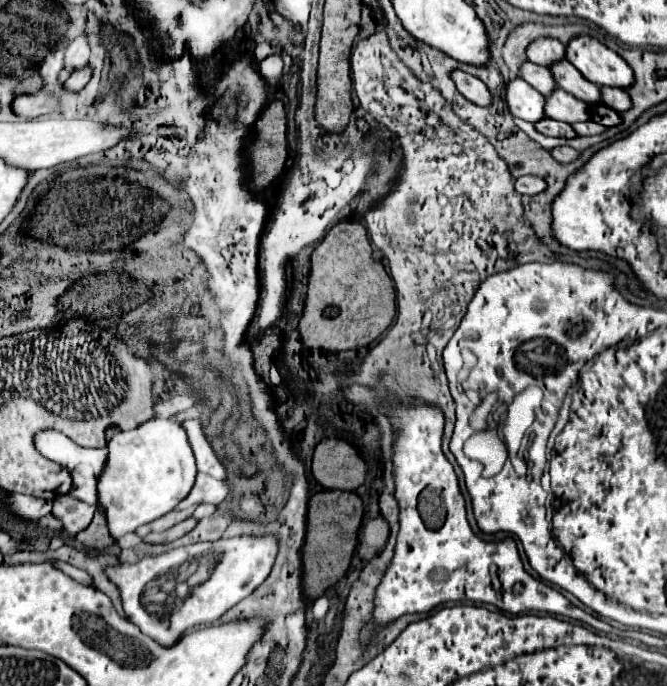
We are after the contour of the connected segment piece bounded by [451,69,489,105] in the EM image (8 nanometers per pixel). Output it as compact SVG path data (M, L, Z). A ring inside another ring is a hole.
M453 71L451 73L451 79L455 81L455 85L459 87L459 91L469 99L469 101L473 101L473 103L489 103L489 91L487 91L487 87L477 79L477 77L471 77L469 73L465 73L465 71Z

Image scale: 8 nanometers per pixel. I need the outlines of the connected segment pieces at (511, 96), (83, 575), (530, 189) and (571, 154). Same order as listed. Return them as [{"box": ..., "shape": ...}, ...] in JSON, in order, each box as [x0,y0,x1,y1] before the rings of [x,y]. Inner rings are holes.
[{"box":[505,77,545,123],"shape":[[[515,77],[505,85],[505,101],[513,117],[525,119],[529,123],[535,123],[537,119],[543,119],[543,107],[545,107],[545,97],[529,87],[523,79]]]},{"box":[52,561,93,586],"shape":[[[55,561],[52,564],[74,580],[87,586],[93,585],[93,580],[85,571],[73,567],[70,564],[63,563],[62,561]]]},{"box":[515,175,545,195],"shape":[[[525,175],[515,181],[515,191],[521,195],[535,195],[541,193],[543,189],[545,189],[545,181],[537,179],[535,175]]]},{"box":[551,145,579,163],"shape":[[[561,145],[561,147],[553,147],[553,149],[551,149],[551,155],[553,155],[557,161],[561,161],[561,163],[569,163],[569,161],[573,161],[579,153],[577,153],[575,149],[567,147],[567,145]]]}]

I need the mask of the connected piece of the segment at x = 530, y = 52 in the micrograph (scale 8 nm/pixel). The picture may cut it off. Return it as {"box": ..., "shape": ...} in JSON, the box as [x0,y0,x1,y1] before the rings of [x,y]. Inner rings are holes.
{"box":[525,37,563,67],"shape":[[[539,37],[539,39],[535,39],[527,45],[525,53],[527,53],[529,61],[549,67],[549,63],[553,63],[557,59],[563,59],[563,43],[557,41],[557,39]]]}

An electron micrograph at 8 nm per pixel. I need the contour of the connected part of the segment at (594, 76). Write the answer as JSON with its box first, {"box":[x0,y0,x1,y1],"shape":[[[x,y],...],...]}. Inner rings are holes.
{"box":[565,35,633,89],"shape":[[[577,35],[569,39],[565,45],[565,59],[595,85],[627,89],[629,83],[633,83],[633,71],[629,65],[595,37]]]}

